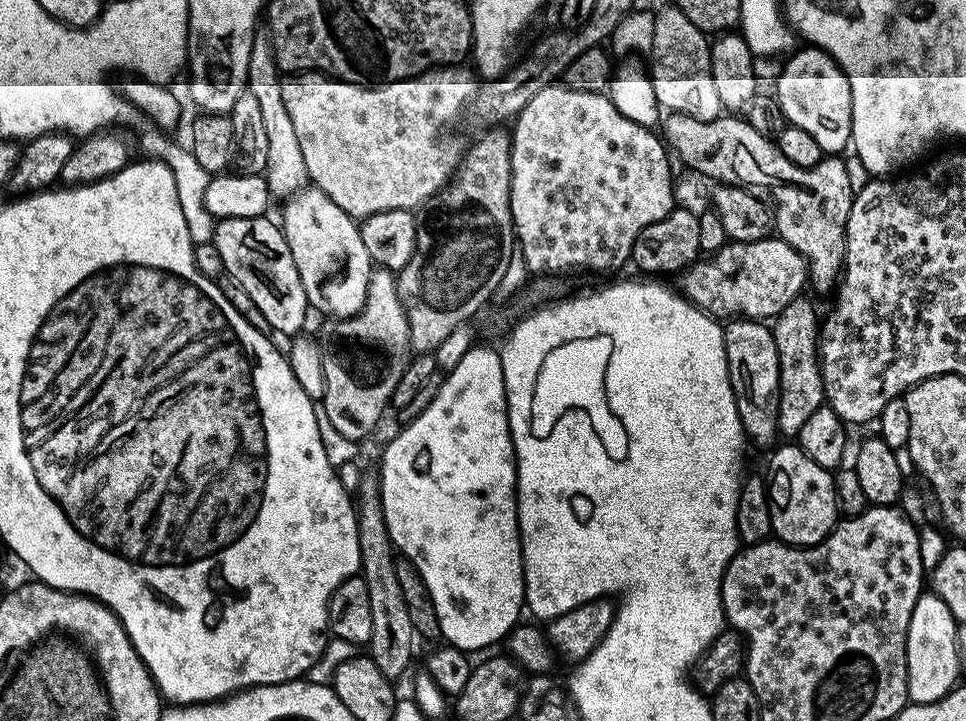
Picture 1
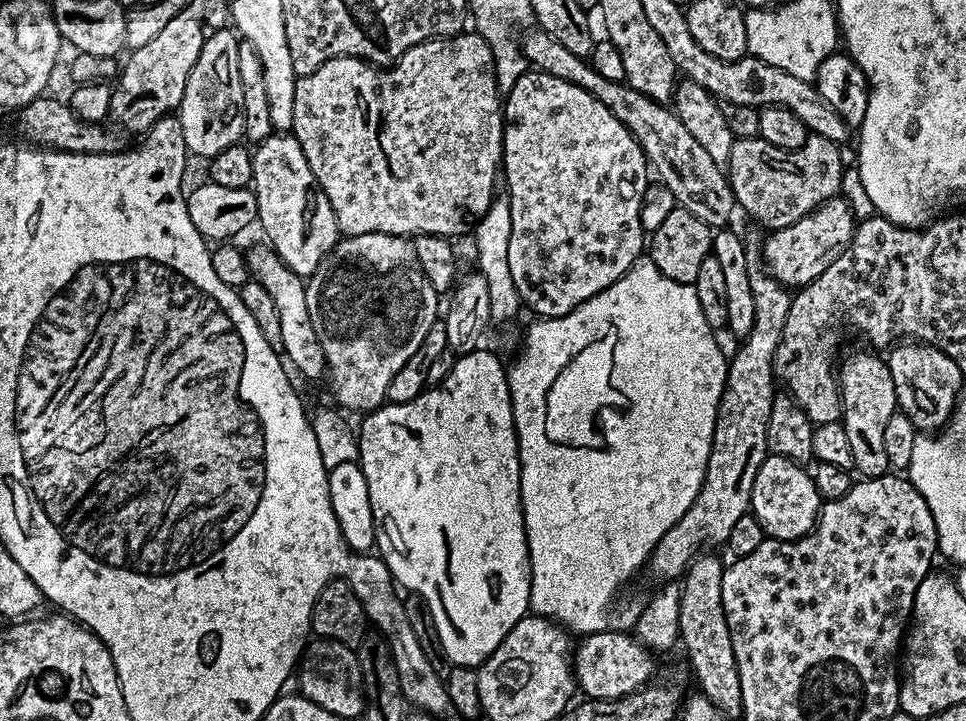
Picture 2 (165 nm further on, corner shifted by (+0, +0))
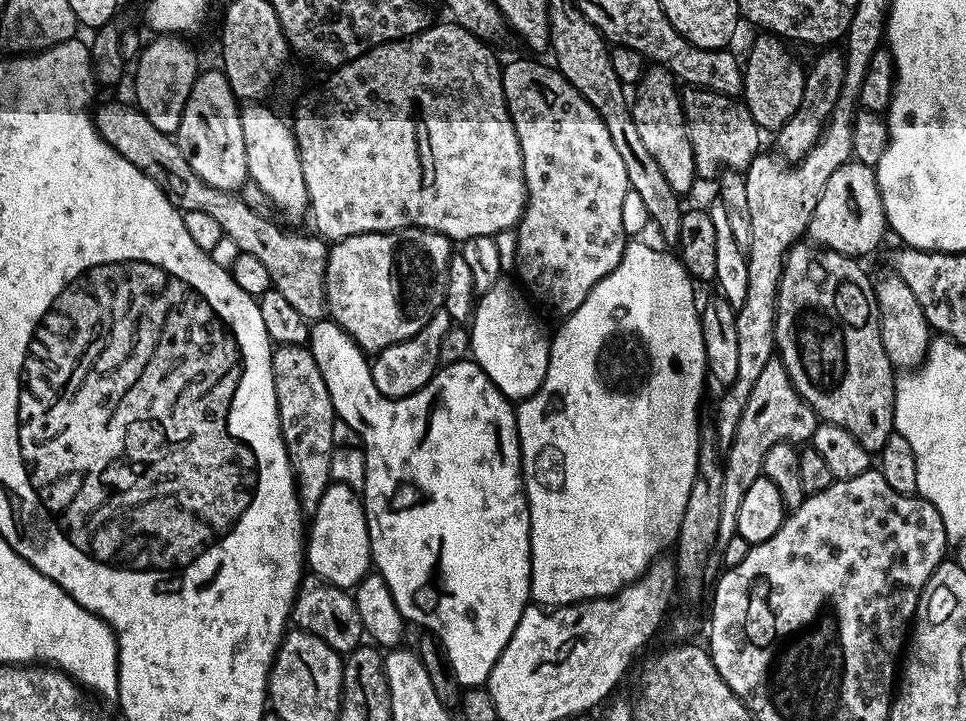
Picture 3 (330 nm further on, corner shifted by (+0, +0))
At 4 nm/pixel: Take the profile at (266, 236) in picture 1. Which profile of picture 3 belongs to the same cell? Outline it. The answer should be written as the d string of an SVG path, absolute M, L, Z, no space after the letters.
M321 318L308 329L308 349L312 351L314 362L318 362L318 370L322 370L322 382L326 382L326 390L330 390L330 402L336 415L342 422L352 427L360 436L360 444L365 456L365 484L362 489L365 518L369 528L369 548L372 551L371 563L375 571L390 586L390 594L409 625L421 624L424 630L435 636L446 650L450 666L465 688L479 688L487 685L488 675L492 673L494 662L502 654L506 642L514 634L524 609L529 607L532 594L532 539L530 538L530 510L528 496L524 493L524 478L520 466L520 439L516 429L516 408L513 401L504 396L490 382L490 378L479 363L471 358L463 358L437 368L436 372L414 394L406 398L391 400L374 386L369 357L354 343L331 318Z

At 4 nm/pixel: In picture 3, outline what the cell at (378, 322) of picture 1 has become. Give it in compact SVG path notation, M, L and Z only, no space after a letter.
M401 228L398 232L367 232L335 241L328 249L328 261L324 271L324 307L327 315L335 324L342 326L342 330L346 330L348 337L365 354L375 354L381 352L386 346L394 346L394 342L402 342L406 338L418 334L418 330L422 330L422 326L426 326L426 322L430 322L432 315L444 307L444 294L448 290L448 264L452 261L453 255L453 241L442 234L431 232L425 228Z

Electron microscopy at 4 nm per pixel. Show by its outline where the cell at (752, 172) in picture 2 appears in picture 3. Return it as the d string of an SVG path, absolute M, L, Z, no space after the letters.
M828 46L820 53L816 61L806 68L804 77L804 101L799 110L782 126L780 131L775 133L775 151L779 153L785 161L795 162L800 160L818 142L818 138L823 134L824 128L828 125L828 120L832 116L834 106L842 94L844 85L844 54L839 47Z

